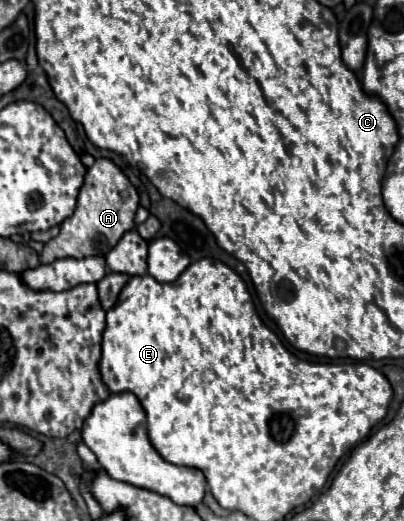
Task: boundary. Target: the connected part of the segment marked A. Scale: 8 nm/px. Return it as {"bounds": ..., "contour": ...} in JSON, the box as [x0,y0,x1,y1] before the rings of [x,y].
{"bounds":[41,159,139,265],"contour":[[[97,159],[95,165],[87,171],[85,183],[77,197],[77,207],[71,217],[61,223],[61,233],[45,243],[41,253],[41,263],[49,265],[63,257],[89,257],[89,255],[107,255],[117,241],[135,229],[135,211],[139,207],[139,195],[129,183],[125,173],[109,159]]]}

